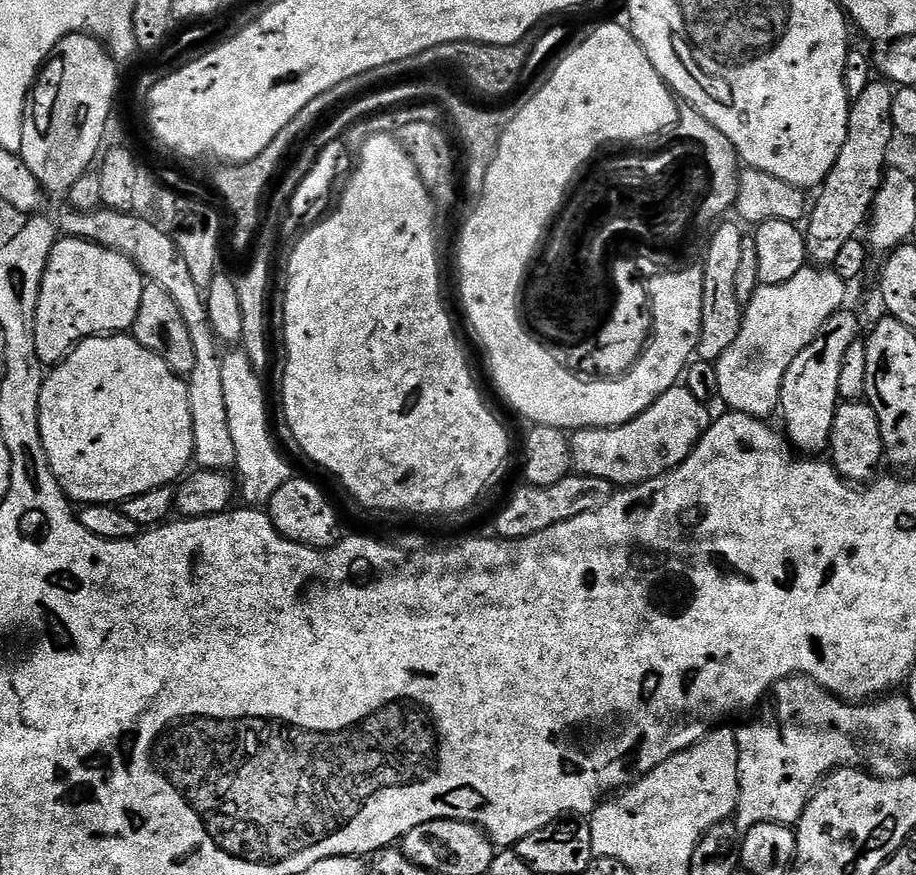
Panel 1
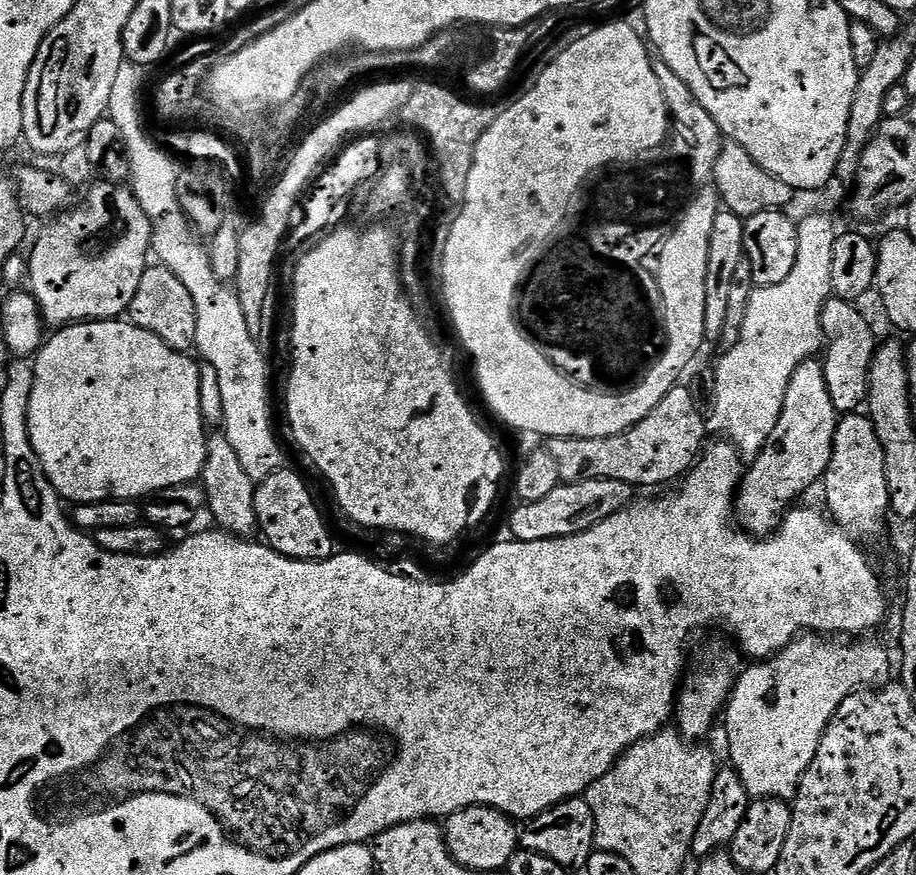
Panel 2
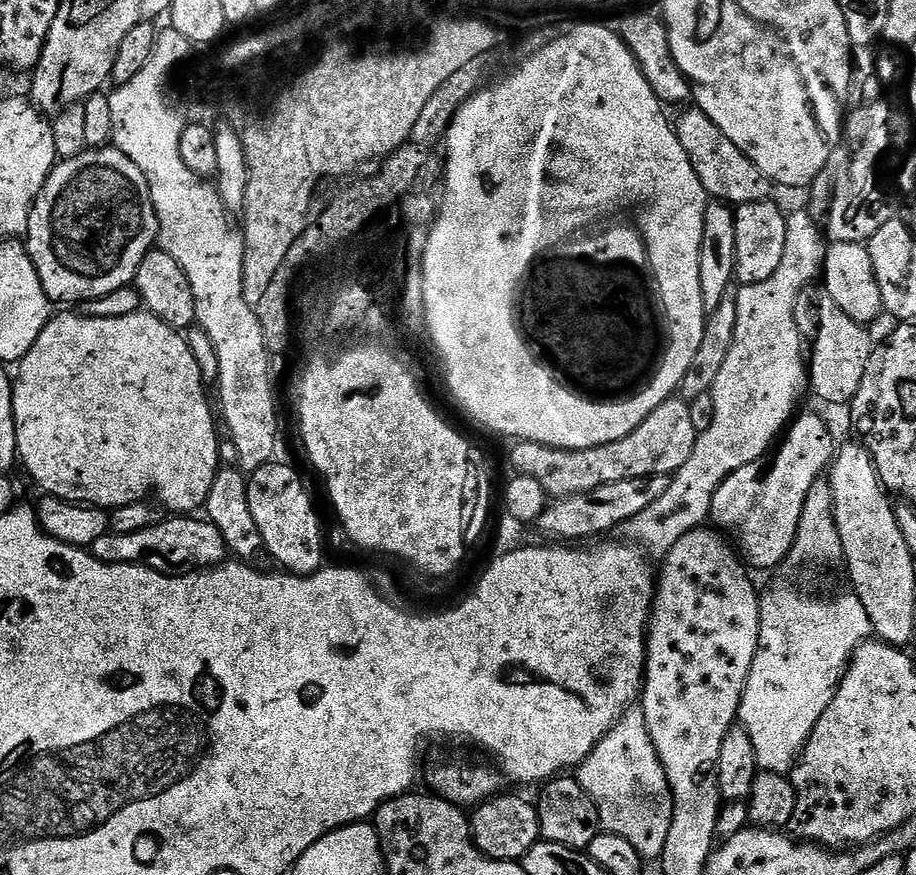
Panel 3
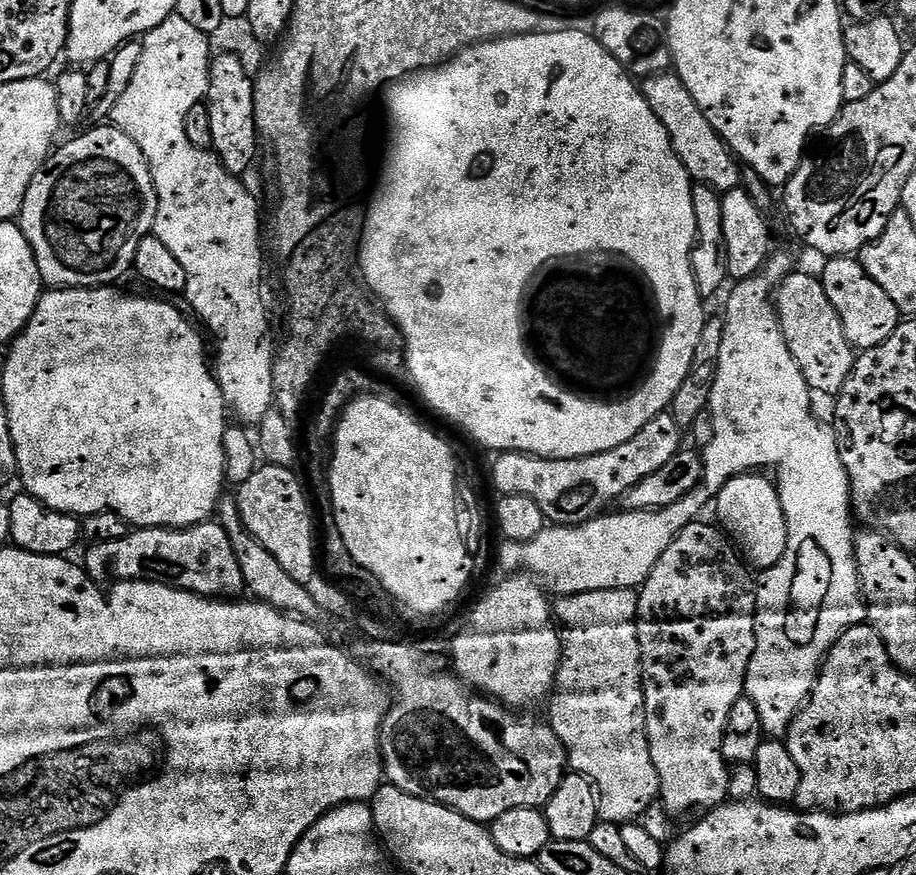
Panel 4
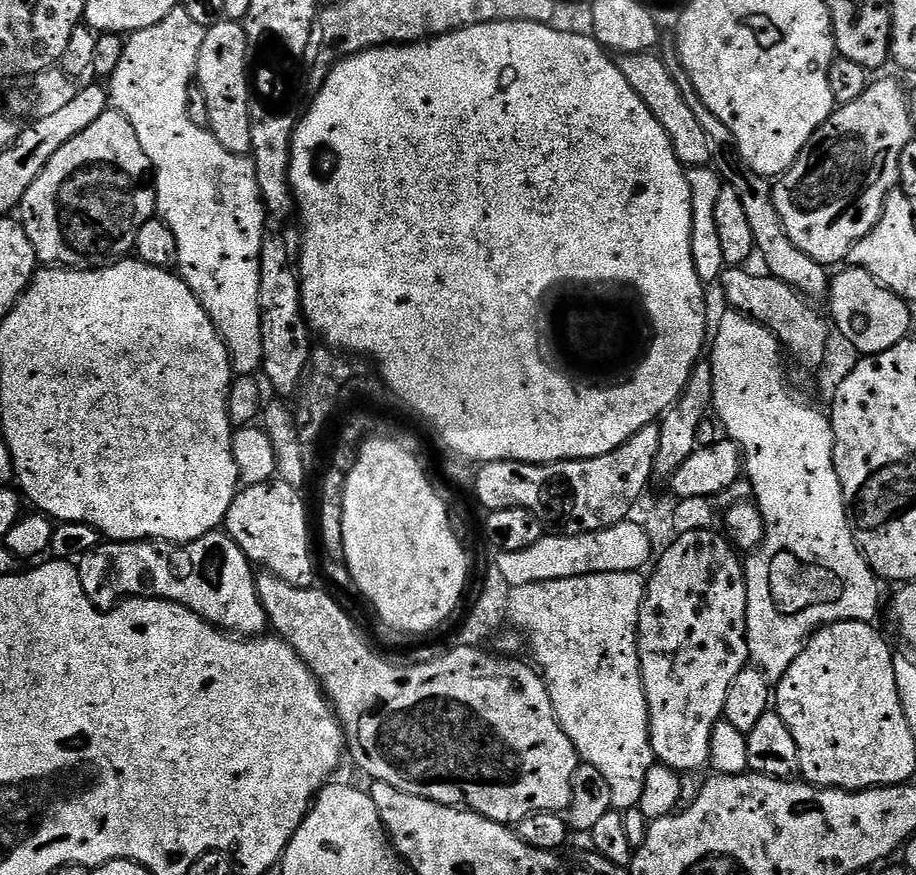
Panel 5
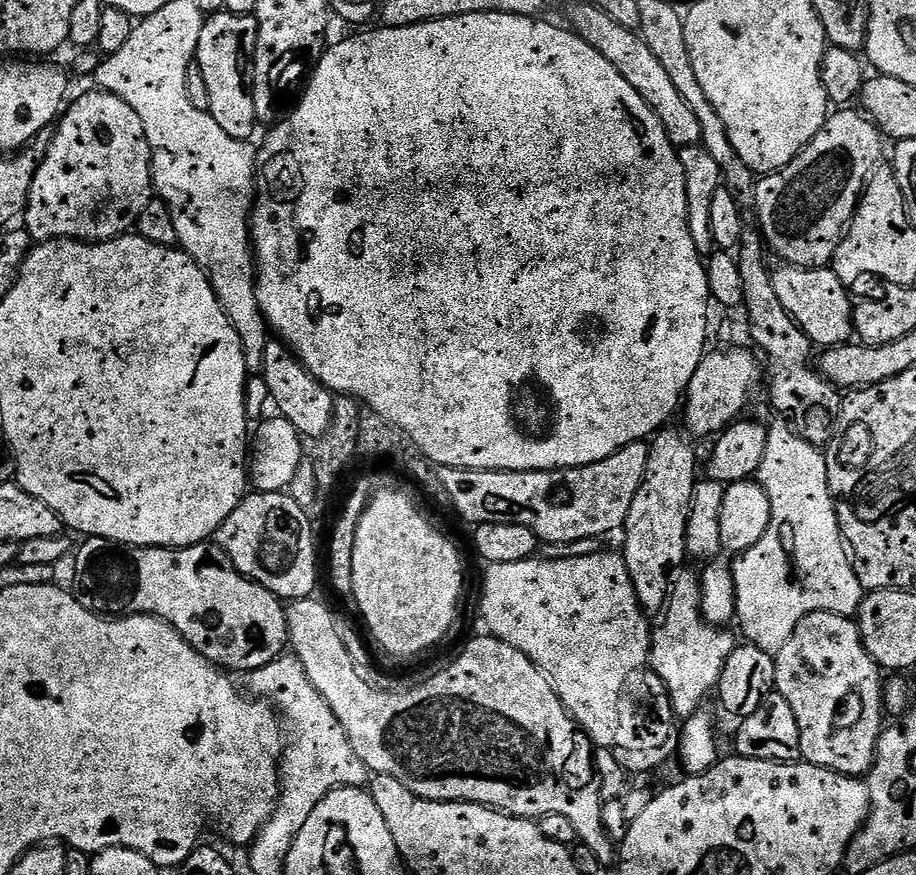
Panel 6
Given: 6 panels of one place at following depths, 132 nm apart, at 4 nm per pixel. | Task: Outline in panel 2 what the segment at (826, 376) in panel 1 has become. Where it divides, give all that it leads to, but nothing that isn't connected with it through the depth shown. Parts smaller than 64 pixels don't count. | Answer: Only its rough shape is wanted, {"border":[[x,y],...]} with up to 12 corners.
{"border":[[823,363],[798,366],[734,516],[773,535],[823,479],[839,417]]}

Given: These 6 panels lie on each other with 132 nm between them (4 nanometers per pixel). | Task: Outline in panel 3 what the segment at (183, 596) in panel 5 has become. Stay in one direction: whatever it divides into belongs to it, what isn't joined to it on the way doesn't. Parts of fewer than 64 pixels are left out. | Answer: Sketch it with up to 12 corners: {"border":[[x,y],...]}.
{"border":[[169,515],[91,546],[103,564],[189,576],[229,559],[206,518]]}

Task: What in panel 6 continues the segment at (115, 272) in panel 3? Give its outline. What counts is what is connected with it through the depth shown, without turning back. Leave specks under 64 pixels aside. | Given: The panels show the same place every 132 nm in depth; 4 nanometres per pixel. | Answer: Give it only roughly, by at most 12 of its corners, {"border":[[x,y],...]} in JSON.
{"border":[[91,91],[34,174],[33,241],[98,244],[154,198],[142,118]]}

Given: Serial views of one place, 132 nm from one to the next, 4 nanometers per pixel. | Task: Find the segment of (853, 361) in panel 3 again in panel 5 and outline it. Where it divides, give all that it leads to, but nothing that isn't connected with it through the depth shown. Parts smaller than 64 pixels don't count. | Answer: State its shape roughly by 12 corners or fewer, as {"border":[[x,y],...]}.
{"border":[[727,267],[729,307],[821,367],[829,321],[788,283]]}

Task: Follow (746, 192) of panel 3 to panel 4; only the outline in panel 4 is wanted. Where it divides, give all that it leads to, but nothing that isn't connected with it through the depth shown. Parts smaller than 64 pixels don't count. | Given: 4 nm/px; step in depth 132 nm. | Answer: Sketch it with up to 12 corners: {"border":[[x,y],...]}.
{"border":[[675,71],[642,80],[676,157],[725,193],[742,165]]}

